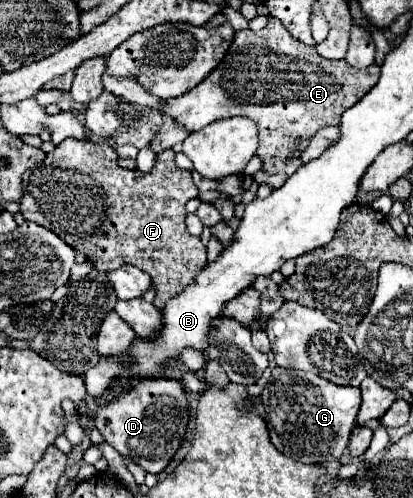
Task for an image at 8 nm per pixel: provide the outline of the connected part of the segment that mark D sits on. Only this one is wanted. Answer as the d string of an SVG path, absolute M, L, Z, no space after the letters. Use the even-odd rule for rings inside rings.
M142 379L116 401L100 407L94 421L96 429L104 435L104 441L110 443L124 459L132 459L146 473L160 475L174 459L182 439L186 437L190 421L186 391L176 379Z

